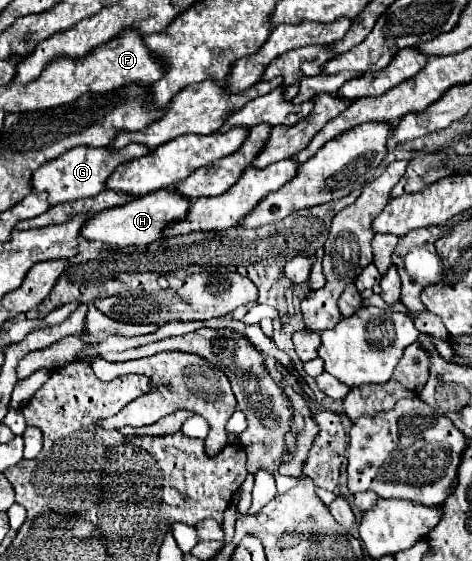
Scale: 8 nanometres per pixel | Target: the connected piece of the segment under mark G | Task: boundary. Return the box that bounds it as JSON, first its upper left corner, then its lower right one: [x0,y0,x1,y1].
[33,144,151,206]

